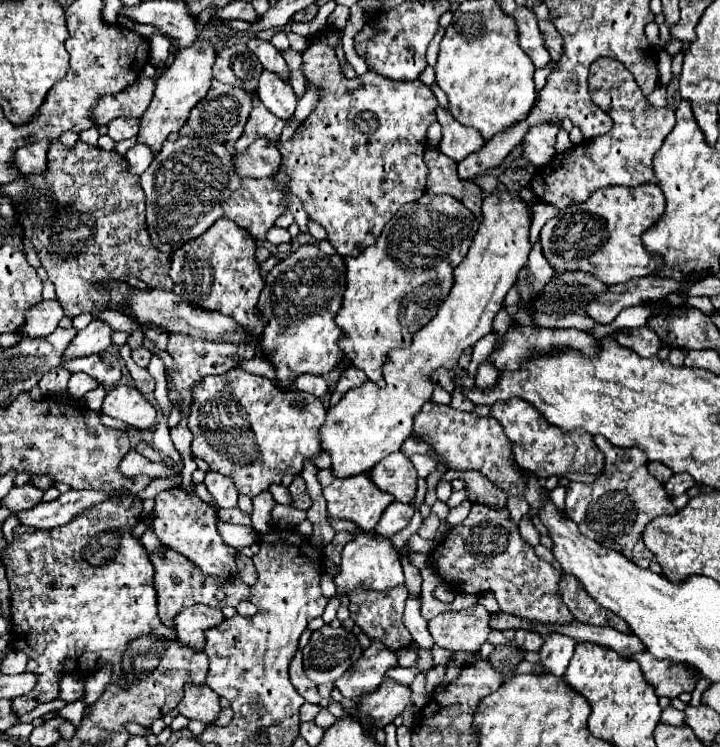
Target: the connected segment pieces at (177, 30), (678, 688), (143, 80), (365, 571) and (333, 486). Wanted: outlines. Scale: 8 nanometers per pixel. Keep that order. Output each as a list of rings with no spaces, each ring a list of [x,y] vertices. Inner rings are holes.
[[[146,1],[136,7],[120,7],[118,17],[158,27],[162,35],[176,41],[174,51],[192,47],[198,37],[196,19],[186,13],[182,1]]]
[[[644,651],[632,657],[640,663],[646,681],[656,689],[658,697],[674,699],[684,691],[694,691],[698,675],[686,667],[668,667],[668,661],[658,661],[652,653]]]
[[[140,75],[138,81],[134,81],[130,87],[116,95],[106,95],[98,105],[94,107],[94,123],[96,125],[108,125],[116,117],[142,117],[142,113],[148,109],[152,95],[156,89],[156,77],[144,77]]]
[[[356,533],[354,541],[350,541],[342,551],[340,571],[334,577],[338,595],[348,595],[356,589],[374,589],[374,591],[386,591],[390,587],[398,587],[404,583],[404,573],[400,565],[400,557],[394,549],[390,549],[390,539],[384,537],[370,537],[366,533]]]
[[[322,469],[318,471],[318,481],[322,485],[322,495],[328,503],[328,515],[332,519],[346,519],[346,521],[352,521],[356,523],[360,529],[364,531],[372,531],[382,515],[382,511],[394,501],[394,497],[390,497],[390,493],[384,493],[380,491],[370,479],[366,473],[360,473],[358,477],[350,477],[346,481],[338,481],[330,469]]]

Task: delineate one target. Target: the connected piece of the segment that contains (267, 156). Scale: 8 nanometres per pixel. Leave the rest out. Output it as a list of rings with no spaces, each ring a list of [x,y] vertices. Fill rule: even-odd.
[[[256,139],[246,151],[238,153],[232,151],[234,159],[234,169],[240,177],[270,177],[278,171],[280,167],[280,153],[276,149],[276,143],[268,139]]]

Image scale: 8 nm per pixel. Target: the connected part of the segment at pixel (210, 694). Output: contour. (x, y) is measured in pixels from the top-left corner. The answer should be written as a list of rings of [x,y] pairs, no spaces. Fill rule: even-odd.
[[[186,685],[184,699],[178,703],[178,713],[208,725],[220,715],[220,697],[208,685]]]

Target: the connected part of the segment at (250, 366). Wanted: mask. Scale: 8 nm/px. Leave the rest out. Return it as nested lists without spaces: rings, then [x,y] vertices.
[[[254,357],[250,361],[244,361],[242,363],[242,369],[250,371],[250,373],[256,373],[256,375],[270,377],[274,381],[274,369],[272,369],[272,365],[266,359],[262,359],[262,357]]]

